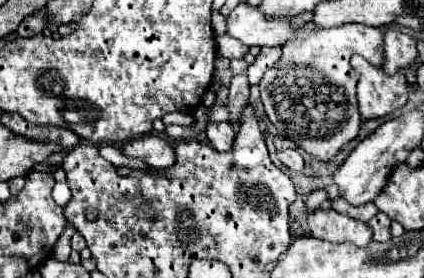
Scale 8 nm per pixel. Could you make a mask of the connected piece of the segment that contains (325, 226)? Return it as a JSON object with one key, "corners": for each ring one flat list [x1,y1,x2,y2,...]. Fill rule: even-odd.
{"corners":[[317,209,309,215,309,229,311,235,333,241,333,243,343,243,351,241,357,247,365,247,371,241,371,227,367,223,361,223,357,219,349,219,347,215,341,215,333,209]]}

